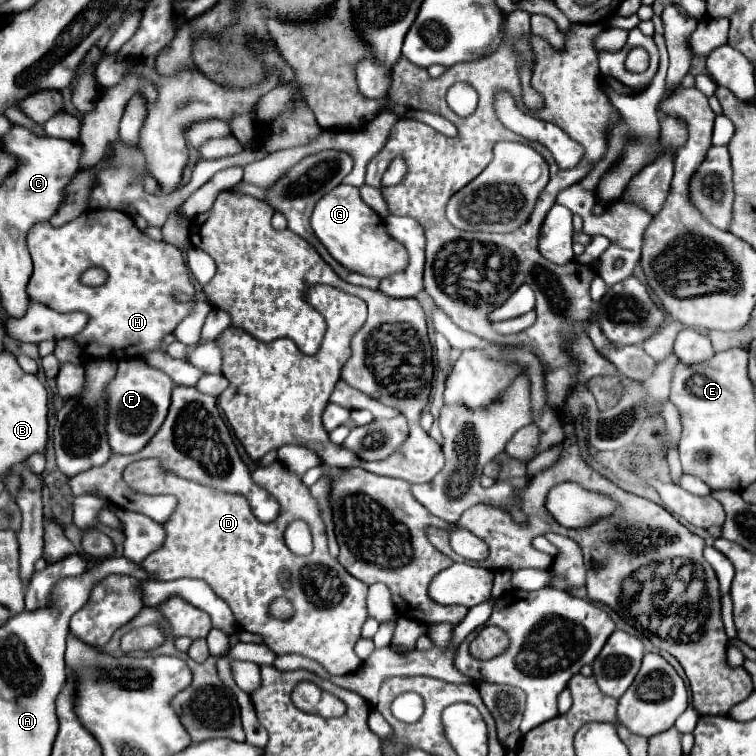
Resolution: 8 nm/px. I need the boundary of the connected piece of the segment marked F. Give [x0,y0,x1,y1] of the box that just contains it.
[104,359,170,455]

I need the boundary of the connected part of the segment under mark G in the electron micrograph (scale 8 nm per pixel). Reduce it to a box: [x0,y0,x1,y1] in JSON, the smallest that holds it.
[312,183,406,279]

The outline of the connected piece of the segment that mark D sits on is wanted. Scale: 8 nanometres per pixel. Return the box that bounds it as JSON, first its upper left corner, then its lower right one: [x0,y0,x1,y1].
[124,459,368,675]

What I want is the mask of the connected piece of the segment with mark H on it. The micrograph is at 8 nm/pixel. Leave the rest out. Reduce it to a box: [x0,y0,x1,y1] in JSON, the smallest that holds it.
[28,211,196,355]

